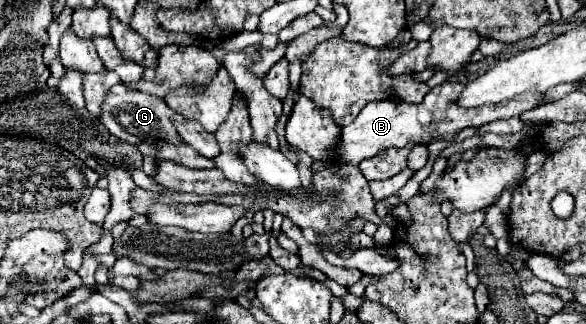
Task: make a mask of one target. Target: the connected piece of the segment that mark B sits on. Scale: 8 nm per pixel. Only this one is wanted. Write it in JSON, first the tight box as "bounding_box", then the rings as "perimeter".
{"bounding_box":[337,82,545,166],"perimeter":[[[443,82],[435,88],[431,88],[421,104],[405,104],[403,102],[403,104],[397,106],[391,100],[369,102],[359,112],[359,116],[349,126],[343,128],[339,148],[337,148],[337,156],[345,164],[357,166],[361,160],[373,158],[379,150],[403,148],[409,142],[427,144],[427,142],[437,140],[437,138],[447,140],[447,138],[451,138],[453,134],[457,134],[459,130],[463,130],[467,126],[479,128],[479,126],[489,124],[493,120],[513,118],[513,116],[519,116],[527,110],[533,110],[535,106],[545,102],[545,94],[529,92],[529,94],[515,96],[513,100],[505,100],[503,104],[489,104],[489,106],[481,106],[481,108],[461,108],[461,106],[457,106],[457,98],[459,98],[463,88],[465,88],[465,84],[461,84],[461,82]]]}

